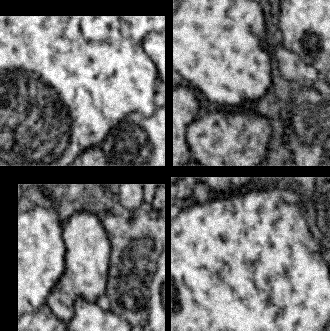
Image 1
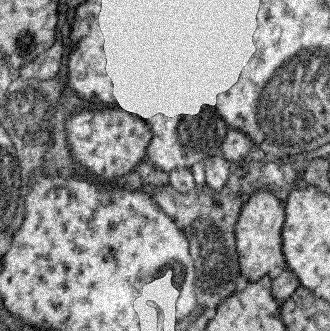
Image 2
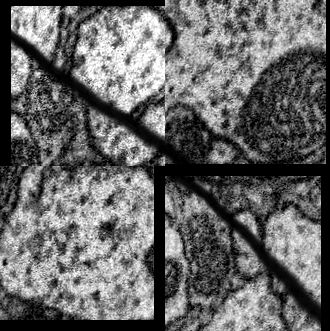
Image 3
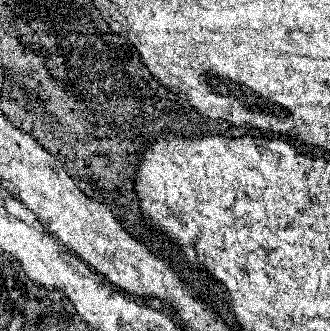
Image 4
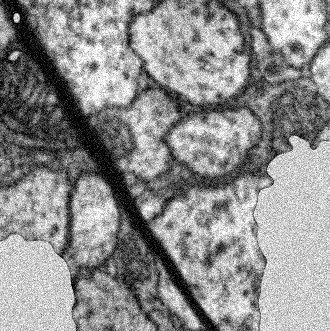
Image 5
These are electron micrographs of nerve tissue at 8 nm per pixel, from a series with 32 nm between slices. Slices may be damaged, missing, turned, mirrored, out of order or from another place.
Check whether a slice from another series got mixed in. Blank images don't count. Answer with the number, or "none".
4

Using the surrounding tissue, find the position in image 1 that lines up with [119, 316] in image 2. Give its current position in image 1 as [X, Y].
[215, 327]

